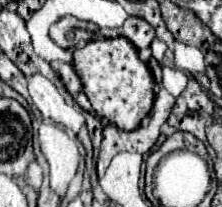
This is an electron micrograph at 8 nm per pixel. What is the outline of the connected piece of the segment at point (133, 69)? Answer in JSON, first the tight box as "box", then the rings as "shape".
{"box":[73,38,155,130],"shape":[[[127,38],[93,40],[83,48],[75,48],[73,68],[83,82],[83,92],[87,94],[93,110],[109,124],[121,130],[135,130],[151,112],[155,98],[155,80],[149,66],[139,58],[137,48]]]}

